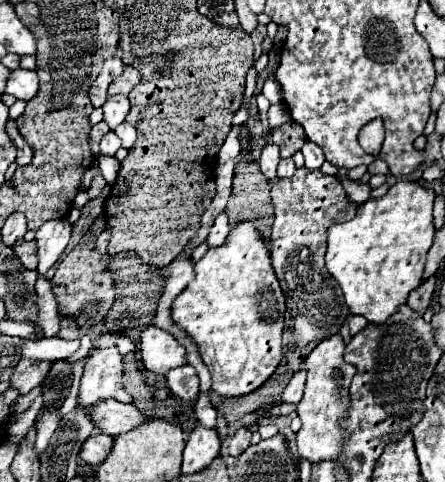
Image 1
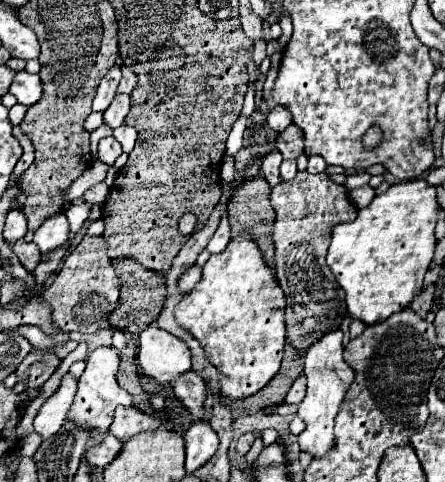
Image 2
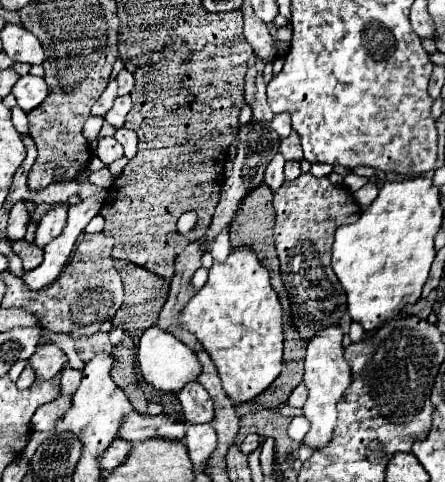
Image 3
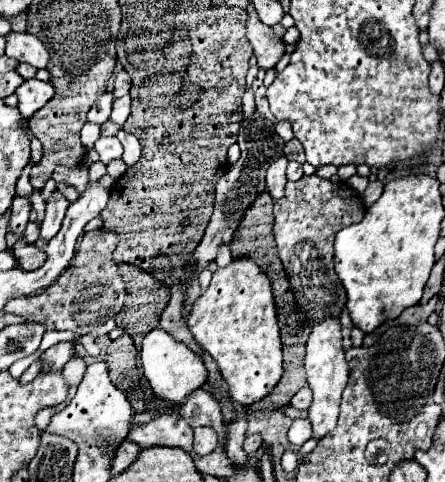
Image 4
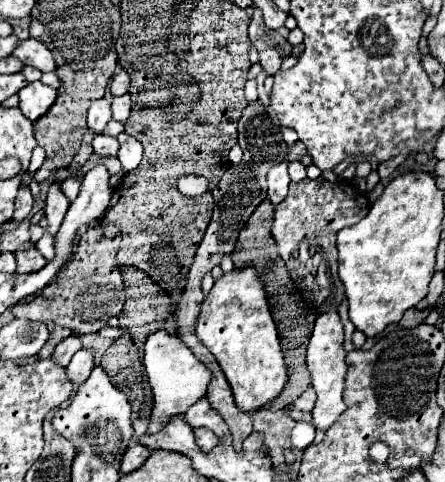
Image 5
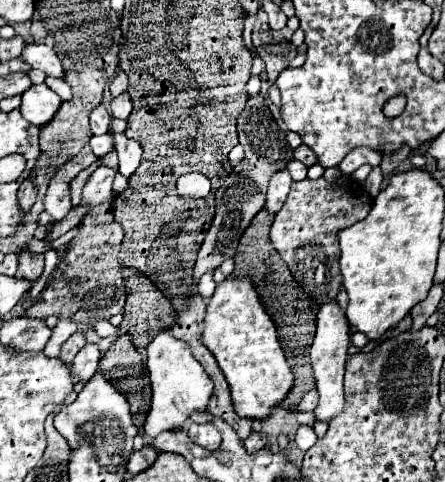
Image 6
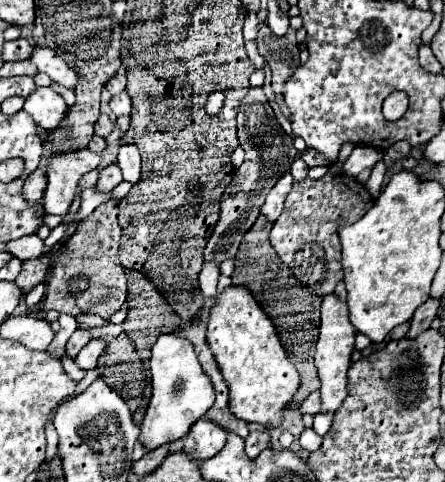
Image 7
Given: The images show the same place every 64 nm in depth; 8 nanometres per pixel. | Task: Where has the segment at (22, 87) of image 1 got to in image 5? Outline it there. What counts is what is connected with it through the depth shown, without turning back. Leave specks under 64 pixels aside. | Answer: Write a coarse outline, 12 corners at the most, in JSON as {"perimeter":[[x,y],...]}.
{"perimeter":[[30,82],[20,92],[20,110],[38,120],[56,100],[56,90]]}

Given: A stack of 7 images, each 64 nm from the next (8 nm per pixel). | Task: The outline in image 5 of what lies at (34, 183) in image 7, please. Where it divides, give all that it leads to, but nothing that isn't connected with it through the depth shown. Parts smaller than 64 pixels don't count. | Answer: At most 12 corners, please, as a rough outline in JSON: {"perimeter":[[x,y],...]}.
{"perimeter":[[20,188],[14,206],[12,224],[28,218],[34,200],[30,190]]}

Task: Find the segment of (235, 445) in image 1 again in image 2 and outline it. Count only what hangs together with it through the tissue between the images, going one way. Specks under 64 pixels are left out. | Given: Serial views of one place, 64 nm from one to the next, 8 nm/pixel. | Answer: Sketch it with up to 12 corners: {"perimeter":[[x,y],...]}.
{"perimeter":[[254,432],[242,434],[236,442],[236,454],[246,456],[254,438]]}

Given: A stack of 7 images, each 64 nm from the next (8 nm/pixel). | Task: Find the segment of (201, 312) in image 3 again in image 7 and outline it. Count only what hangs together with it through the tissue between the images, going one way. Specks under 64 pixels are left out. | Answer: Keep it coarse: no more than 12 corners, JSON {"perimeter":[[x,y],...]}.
{"perimeter":[[246,286],[210,308],[206,342],[232,414],[266,428],[300,386]]}

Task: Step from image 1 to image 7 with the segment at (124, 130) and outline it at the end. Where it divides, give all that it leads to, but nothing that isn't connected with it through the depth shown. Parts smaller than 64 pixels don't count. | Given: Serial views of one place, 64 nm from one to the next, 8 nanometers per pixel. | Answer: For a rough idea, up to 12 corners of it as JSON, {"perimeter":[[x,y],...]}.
{"perimeter":[[120,144],[118,166],[124,180],[140,180],[136,144]]}

